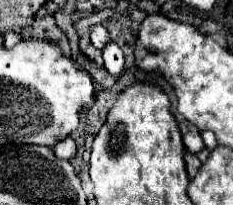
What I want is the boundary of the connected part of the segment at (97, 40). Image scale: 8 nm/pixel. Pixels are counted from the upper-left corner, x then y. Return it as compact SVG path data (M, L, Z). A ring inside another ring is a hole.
M94 25L92 31L90 31L90 39L92 39L92 45L98 51L102 51L112 41L112 37L110 37L110 33L108 33L108 29L104 25Z

